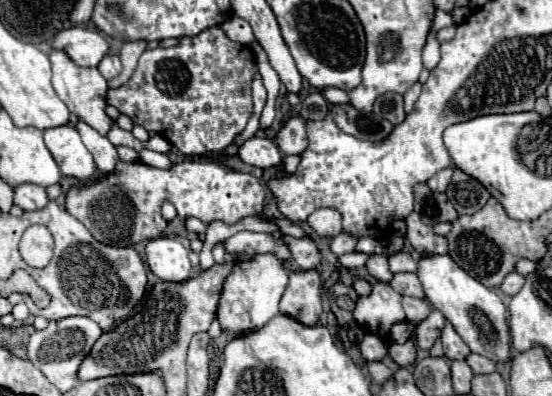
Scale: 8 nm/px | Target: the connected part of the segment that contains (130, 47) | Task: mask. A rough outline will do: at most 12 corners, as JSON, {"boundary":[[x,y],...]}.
{"boundary":[[147,41],[123,43],[123,71],[109,81],[109,87],[121,87],[133,75]]}

